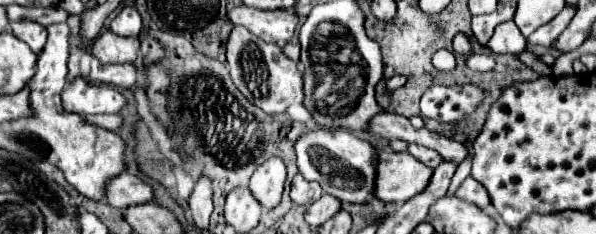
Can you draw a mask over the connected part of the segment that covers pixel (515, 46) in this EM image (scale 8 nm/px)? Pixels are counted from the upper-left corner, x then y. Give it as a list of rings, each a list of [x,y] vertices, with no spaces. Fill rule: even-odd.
[[[514,21],[498,25],[492,39],[488,41],[488,47],[494,53],[512,53],[512,55],[518,55],[520,51],[524,51],[526,45],[528,45],[526,37],[518,31]]]

